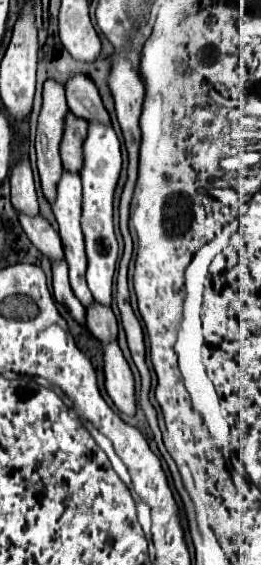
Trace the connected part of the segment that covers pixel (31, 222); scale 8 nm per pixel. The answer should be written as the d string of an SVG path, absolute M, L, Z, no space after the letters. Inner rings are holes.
M19 215L21 227L25 231L25 235L29 237L29 241L49 259L49 261L63 261L63 247L61 247L61 237L57 231L51 229L51 225L41 217L27 217L27 215Z

